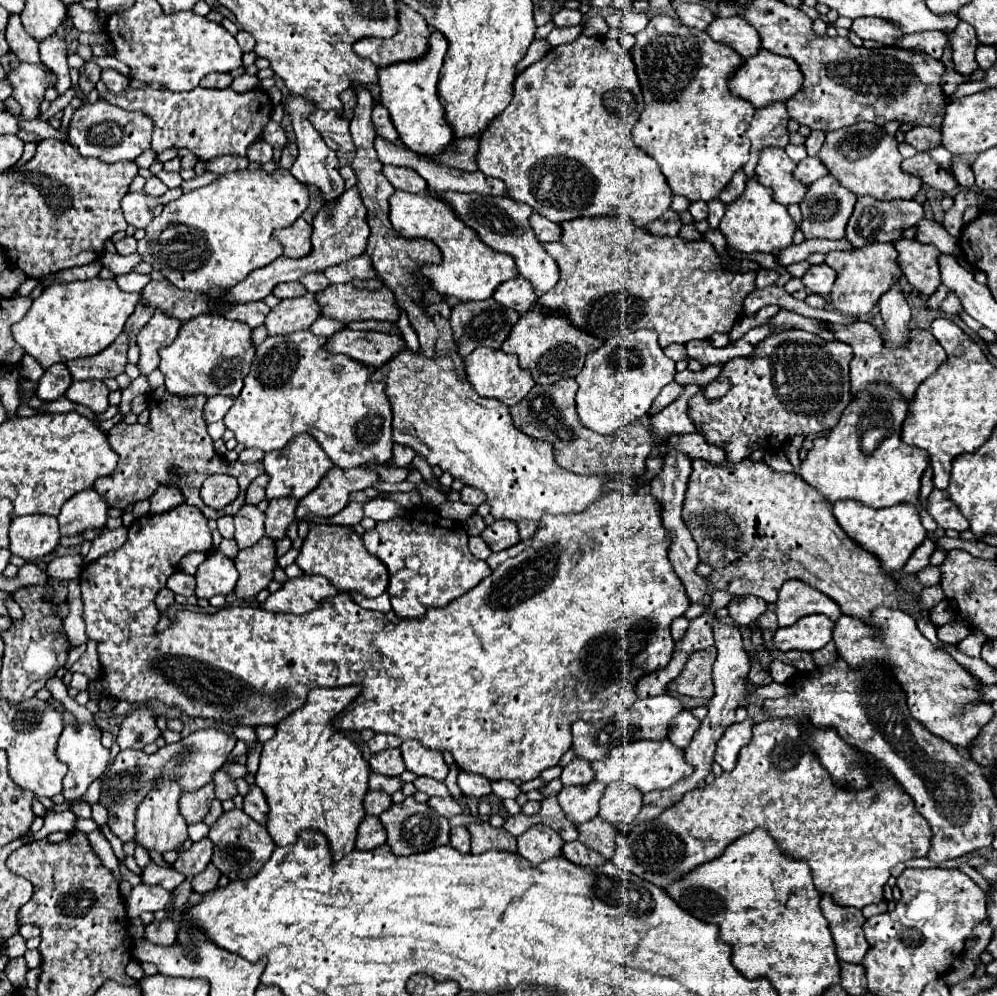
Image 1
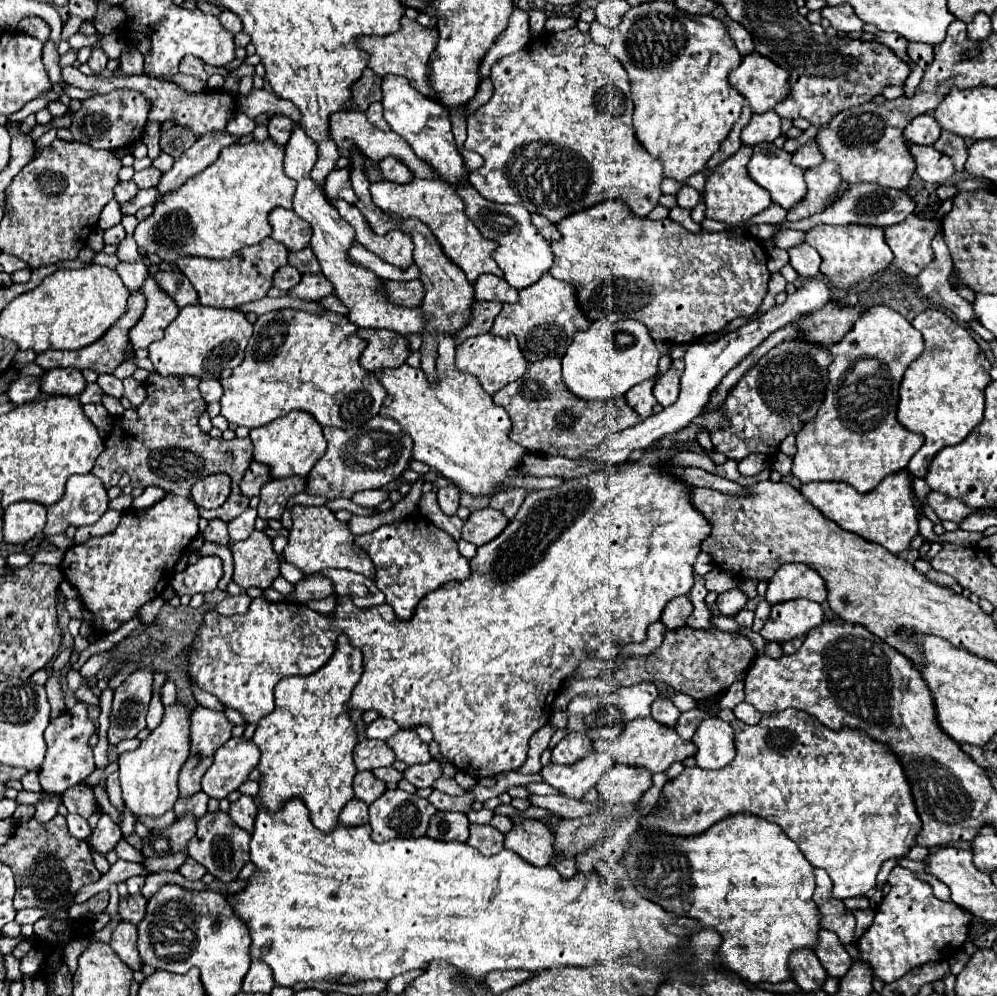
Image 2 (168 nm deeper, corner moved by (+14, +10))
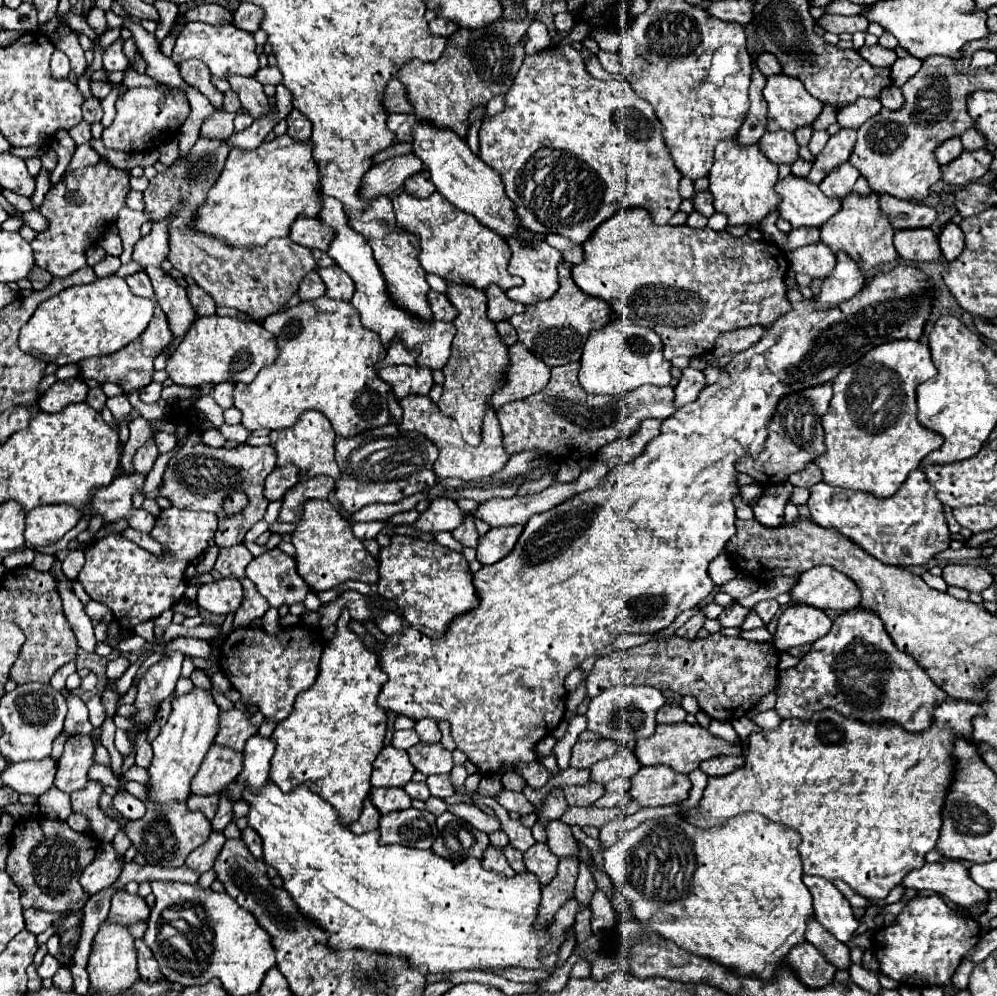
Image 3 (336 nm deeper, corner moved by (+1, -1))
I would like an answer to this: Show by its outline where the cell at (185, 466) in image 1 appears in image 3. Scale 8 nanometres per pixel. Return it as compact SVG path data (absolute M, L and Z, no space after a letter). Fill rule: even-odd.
M195 392L195 396L189 398L187 410L171 406L171 416L175 416L173 426L175 426L177 448L175 448L175 456L169 460L169 464L165 468L163 482L159 486L159 496L167 498L177 508L215 512L219 516L219 528L217 528L215 544L227 548L233 544L241 544L245 532L255 522L259 522L263 518L265 508L269 504L263 496L263 482L265 482L265 476L275 468L277 454L273 452L273 446L253 448L249 444L241 444L235 450L205 446L201 442L203 430L195 422L195 416L197 416L195 414L195 402L199 398L201 398L199 392ZM233 490L243 490L249 496L249 506L239 514L227 516L227 514L223 514L221 504L223 504L223 498Z

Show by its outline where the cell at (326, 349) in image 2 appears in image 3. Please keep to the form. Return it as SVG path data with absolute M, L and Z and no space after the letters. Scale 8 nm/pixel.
M327 296L311 302L301 302L295 308L267 316L263 320L263 328L275 334L279 356L271 366L263 368L251 384L235 384L235 408L243 414L241 426L245 430L279 430L293 426L309 408L323 412L339 436L355 436L359 432L393 422L387 406L391 386L383 382L375 372L375 364L383 360L387 350L383 348L379 334L363 328L359 314L349 302L329 300Z

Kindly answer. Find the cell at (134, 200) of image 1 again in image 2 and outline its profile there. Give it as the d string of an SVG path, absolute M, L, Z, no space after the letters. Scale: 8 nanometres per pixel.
M120 181L118 185L116 185L116 195L114 195L114 199L118 201L118 203L124 203L124 201L130 201L134 195L136 195L136 191L138 191L138 187L134 185L134 181Z

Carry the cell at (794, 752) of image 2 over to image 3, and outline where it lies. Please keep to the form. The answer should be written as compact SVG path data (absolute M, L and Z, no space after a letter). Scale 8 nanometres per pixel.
M947 700L947 702L941 702L939 708L935 710L933 714L933 726L925 732L919 732L919 734L911 734L907 730L901 730L897 724L887 724L887 726L867 726L859 720L851 720L851 718L845 718L841 716L839 712L835 710L823 710L823 712L817 712L809 724L801 722L799 718L787 718L781 722L781 726L773 732L753 732L747 740L747 762L741 770L735 770L727 776L719 776L719 778L709 778L707 782L707 788L703 792L703 798L701 802L695 806L695 808L687 808L683 812L683 818L689 822L689 824L699 824L701 828L709 830L713 828L715 824L723 826L731 816L739 816L741 812L759 812L763 814L765 818L769 818L771 822L779 822L779 824L785 824L787 828L793 828L799 832L801 836L801 844L799 844L799 852L801 852L801 858L803 858L803 872L805 874L813 874L813 876L823 876L831 882L835 880L843 880L851 886L853 892L861 894L863 898L867 900L885 900L887 894L903 882L903 878L911 872L911 870L917 870L923 866L925 862L925 854L929 850L935 848L935 842L939 838L939 828L941 828L941 808L943 808L943 798L947 794L947 786L951 784L951 776L953 776L953 738L957 734L965 736L967 740L971 740L971 718L977 716L981 712L979 704L975 702L963 702L963 700Z

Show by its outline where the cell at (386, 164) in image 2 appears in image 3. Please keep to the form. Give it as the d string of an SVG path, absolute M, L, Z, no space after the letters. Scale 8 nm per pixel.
M421 170L421 172L417 172L415 176L407 178L407 180L405 180L405 192L409 192L409 194L415 196L415 198L427 198L427 196L431 196L431 194L435 192L435 186L433 186L433 182L429 180L427 170Z

